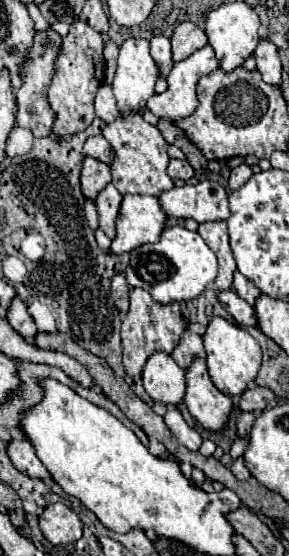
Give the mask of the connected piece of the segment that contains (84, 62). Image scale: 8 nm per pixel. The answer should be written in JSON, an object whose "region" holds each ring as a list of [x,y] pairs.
{"region":[[[76,20],[70,26],[70,32],[62,38],[60,52],[56,56],[56,72],[52,76],[52,84],[48,88],[48,100],[52,110],[56,112],[56,122],[52,132],[60,138],[84,132],[86,126],[94,120],[94,96],[102,86],[104,68],[100,58],[96,58],[96,50],[104,50],[104,36],[88,26],[86,20]]]}

